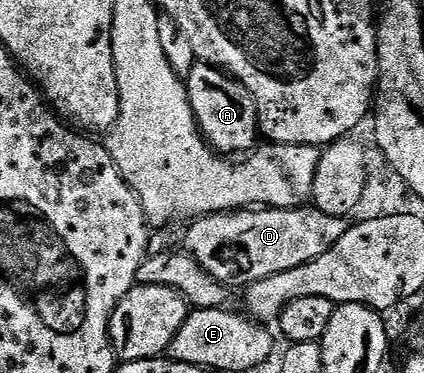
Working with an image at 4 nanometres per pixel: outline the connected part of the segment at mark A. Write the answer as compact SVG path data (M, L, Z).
M197 62L191 73L185 77L187 97L195 115L195 122L203 139L220 154L243 152L247 154L256 147L255 136L260 135L259 106L253 94L235 77L227 75L212 64Z

